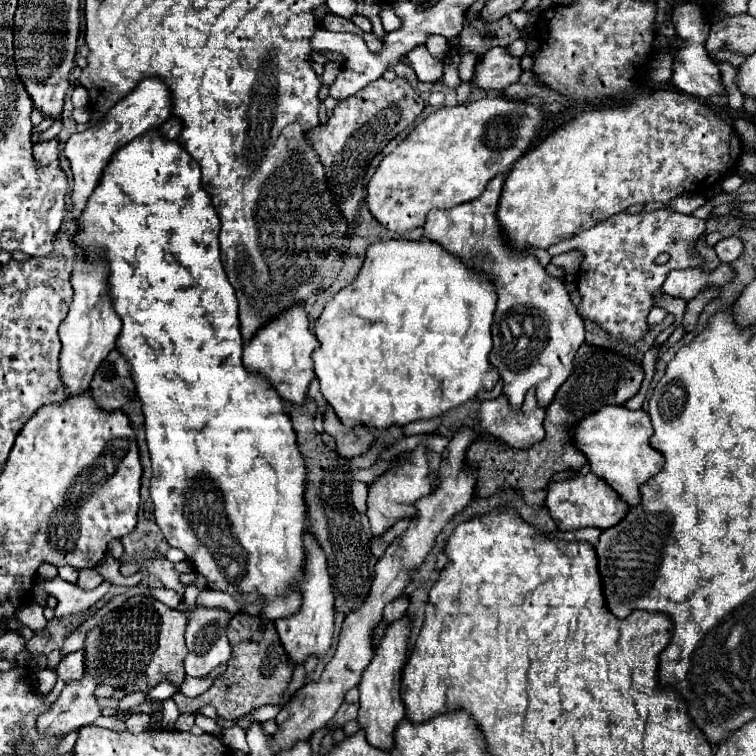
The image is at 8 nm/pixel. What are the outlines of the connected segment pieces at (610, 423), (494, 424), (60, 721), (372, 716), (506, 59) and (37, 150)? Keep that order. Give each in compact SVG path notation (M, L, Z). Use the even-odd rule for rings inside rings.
M608 406L594 412L592 418L584 418L576 426L576 446L586 454L594 474L602 474L604 480L632 506L642 502L640 486L656 476L664 466L664 456L650 446L652 424L644 410L628 410L624 406Z
M532 390L526 392L524 404L522 404L518 410L514 410L514 408L510 406L508 398L506 398L504 394L500 394L500 396L494 398L494 400L484 400L484 402L480 404L478 414L472 416L472 420L478 422L480 430L484 430L484 432L490 434L490 436L500 438L502 442L506 442L506 444L512 446L512 448L526 448L526 446L530 446L530 444L534 444L534 442L540 442L540 440L544 438L544 428L542 428L544 418L546 418L546 408L538 406L538 402L536 402L536 392L532 392Z
M88 672L80 680L72 680L64 686L58 700L50 706L50 712L40 716L38 728L46 736L54 736L60 732L72 732L80 726L92 724L102 716L102 708L98 706L96 688L98 680L90 678Z
M408 614L386 628L386 634L378 642L374 658L366 666L362 674L362 682L358 686L360 690L358 722L366 730L366 738L370 740L370 744L382 750L392 748L392 732L396 724L404 718L404 702L400 698L400 680L402 680L402 668L406 664L406 654L408 654L410 630L412 630L412 618Z
M492 48L476 64L474 86L486 90L506 90L522 74L520 58L512 56L508 48Z
M58 138L48 142L34 142L34 156L40 164L50 164L58 160Z

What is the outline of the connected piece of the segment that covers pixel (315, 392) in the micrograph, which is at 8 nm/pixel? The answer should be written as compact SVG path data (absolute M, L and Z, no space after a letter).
M312 378L312 382L310 382L310 392L308 392L310 396L312 396L312 400L316 402L316 406L318 406L318 420L322 418L322 410L326 408L326 400L324 400L324 396L320 394L320 388L318 388L318 380L316 378Z

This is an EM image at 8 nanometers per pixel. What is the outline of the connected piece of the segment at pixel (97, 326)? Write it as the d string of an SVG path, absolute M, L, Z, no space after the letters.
M76 256L70 278L74 288L74 300L70 304L64 326L60 326L60 340L62 340L60 376L64 378L64 386L70 394L78 394L90 386L96 368L114 348L114 340L122 328L122 322L112 308L106 276L108 268L104 264L90 266L86 264L84 256Z

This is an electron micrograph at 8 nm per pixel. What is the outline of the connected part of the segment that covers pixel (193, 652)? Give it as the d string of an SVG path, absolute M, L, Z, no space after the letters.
M148 588L146 590L148 596L160 600L160 602L166 602L168 606L174 606L178 608L180 612L186 614L186 646L188 646L188 656L184 660L184 666L186 666L186 674L188 676L196 676L196 678L204 678L208 676L214 668L218 668L220 664L226 664L232 656L232 648L230 648L230 640L228 640L228 622L232 620L232 614L224 608L204 608L204 606L196 606L196 608L188 608L184 604L184 598L176 592L176 590L170 590L170 588Z

